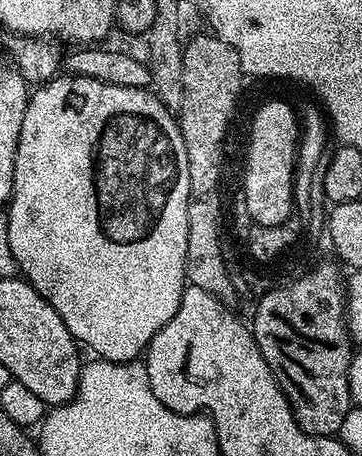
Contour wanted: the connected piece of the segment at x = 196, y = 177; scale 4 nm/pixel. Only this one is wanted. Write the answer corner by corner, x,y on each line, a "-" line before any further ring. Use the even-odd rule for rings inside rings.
216,35
197,37
186,44
182,51
183,93
179,110
179,124
183,143
187,147
187,171
189,172
189,191
193,197
208,197
221,181
221,168
225,165
225,132
229,129
229,120
233,117
233,108
237,105
237,96
241,93
241,55
223,38

